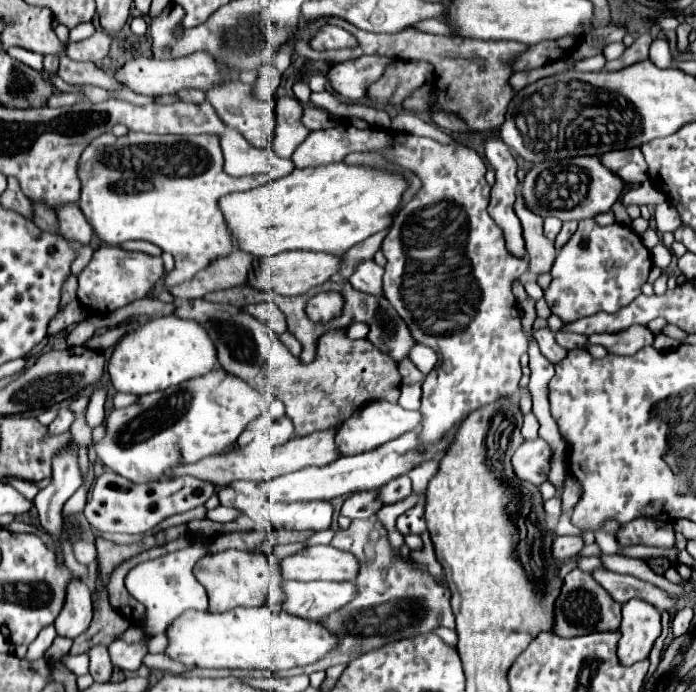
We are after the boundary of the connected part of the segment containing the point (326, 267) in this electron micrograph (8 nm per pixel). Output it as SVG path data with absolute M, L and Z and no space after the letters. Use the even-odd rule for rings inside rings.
M286 251L278 253L274 257L258 259L258 273L254 273L254 281L250 281L252 287L272 291L284 297L302 295L310 291L316 285L322 285L330 281L332 275L336 275L342 267L342 255L330 255L330 253L314 253L314 251Z

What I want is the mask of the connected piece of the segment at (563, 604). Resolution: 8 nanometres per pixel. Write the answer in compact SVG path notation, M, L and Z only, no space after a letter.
M574 569L566 575L562 585L562 597L556 605L556 625L554 633L560 637L578 637L594 631L618 631L620 627L620 607L608 593L594 581L592 573Z

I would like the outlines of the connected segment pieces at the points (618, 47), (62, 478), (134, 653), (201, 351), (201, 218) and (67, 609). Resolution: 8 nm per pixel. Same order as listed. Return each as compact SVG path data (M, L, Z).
M610 43L610 45L604 47L602 55L606 57L606 61L612 61L612 59L618 59L624 53L624 49L626 49L624 43Z
M76 445L66 453L60 453L52 461L52 479L46 489L42 489L34 497L34 505L40 513L42 527L58 537L62 529L62 507L74 495L74 491L82 485L82 475L76 459Z
M144 635L142 641L138 643L126 643L122 639L118 639L118 645L112 643L110 647L110 655L112 661L122 669L122 671L136 671L142 665L142 659L148 655L148 641L152 635Z
M174 315L154 317L134 333L128 333L116 345L108 361L108 373L112 371L114 389L134 395L164 391L182 381L202 377L210 369L218 369L218 359L216 345L208 331L198 321L180 319Z
M106 133L104 137L96 137L82 153L80 161L78 161L78 177L82 181L82 193L80 193L80 209L82 213L86 215L88 223L92 225L94 233L108 245L122 245L126 241L148 241L148 243L154 243L158 245L162 251L170 253L176 261L176 267L166 275L164 279L164 289L170 289L174 285L180 285L184 281L190 281L196 273L200 273L202 269L206 269L214 259L220 259L224 255L230 255L234 251L238 251L238 243L234 237L230 237L230 227L226 225L226 219L222 217L222 211L218 207L220 199L224 195L230 195L230 193L236 193L236 191L250 191L250 189L256 189L256 187L262 187L266 185L270 179L268 177L230 177L224 173L222 169L224 165L224 157L222 157L222 149L220 149L220 143L218 143L218 137L208 137L208 135L146 135L146 133L128 133L124 137L114 137L112 133Z
M72 579L66 593L66 605L58 615L54 627L60 637L78 637L82 635L92 623L92 601L90 589L86 583Z

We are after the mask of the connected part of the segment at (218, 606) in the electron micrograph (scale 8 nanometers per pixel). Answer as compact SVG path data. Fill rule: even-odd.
M230 549L226 553L216 553L214 557L202 557L194 567L194 575L204 585L210 599L210 611L214 613L230 611L236 607L262 607L268 605L270 595L276 599L276 603L286 599L282 589L284 577L278 561L280 559L266 553L244 553Z

